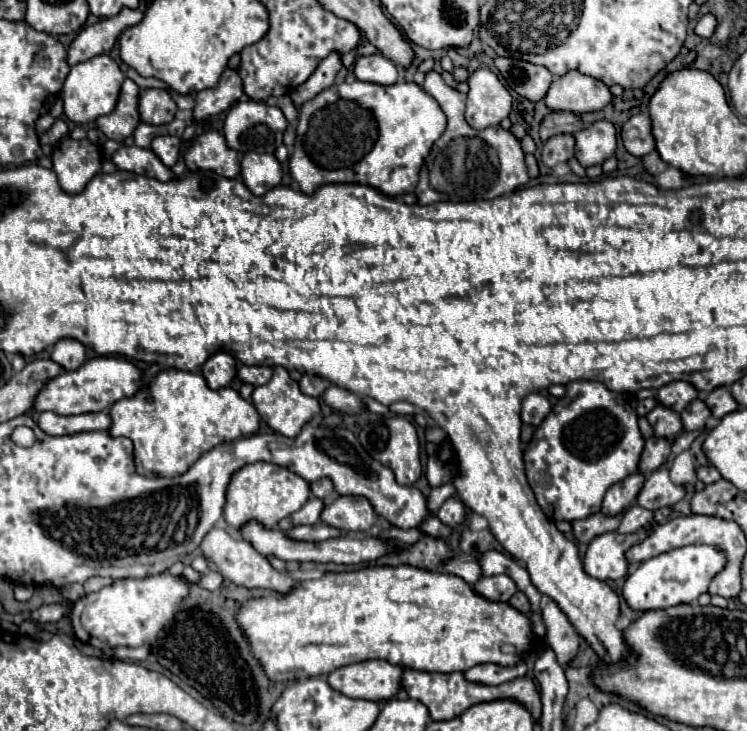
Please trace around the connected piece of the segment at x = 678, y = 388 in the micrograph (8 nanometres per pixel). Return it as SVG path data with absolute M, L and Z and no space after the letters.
M673 382L673 384L667 384L663 388L659 388L657 392L657 400L669 408L673 408L675 412L683 412L685 406L695 400L699 396L697 388L691 384L691 382Z

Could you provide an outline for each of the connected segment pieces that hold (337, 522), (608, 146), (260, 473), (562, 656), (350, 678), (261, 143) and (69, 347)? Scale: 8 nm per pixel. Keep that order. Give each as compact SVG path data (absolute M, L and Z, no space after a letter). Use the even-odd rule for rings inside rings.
M337 496L333 502L325 504L321 512L321 522L347 532L369 532L375 524L375 518L377 514L373 506L363 496Z
M607 120L593 122L591 126L579 130L575 134L575 158L581 166L603 164L617 148L617 132L615 126Z
M255 462L255 464L243 466L233 474L231 484L227 488L227 504L223 512L231 528L243 526L247 518L259 518L263 526L277 526L281 518L297 512L309 500L309 496L311 496L309 482L303 480L299 474L277 464Z
M555 602L543 608L543 622L547 628L547 642L561 666L567 666L579 652L579 634Z
M365 660L341 666L327 676L327 684L351 698L367 698L375 702L389 700L397 694L403 668L387 660Z
M247 100L247 102L237 102L227 118L225 118L225 126L223 126L223 134L227 138L227 144L237 150L237 152L247 152L247 150L255 150L255 152L267 152L273 154L281 144L283 144L283 132L287 128L287 120L281 112L281 108L277 106L267 106L265 102L255 102L255 100Z
M65 338L65 340L59 340L55 346L53 346L53 352L51 352L51 360L57 362L63 370L77 370L79 366L83 366L85 362L85 346L81 342L75 342L71 338Z

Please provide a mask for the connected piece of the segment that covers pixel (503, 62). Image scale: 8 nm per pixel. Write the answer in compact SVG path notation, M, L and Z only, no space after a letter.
M495 56L493 62L501 72L501 76L505 78L505 82L509 84L509 88L513 88L519 96L531 102L543 100L553 82L553 76L545 66L533 66L525 60L501 58L501 56Z

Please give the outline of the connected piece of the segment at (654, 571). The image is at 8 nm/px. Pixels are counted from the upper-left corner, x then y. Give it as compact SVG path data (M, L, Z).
M693 544L669 550L655 558L645 560L633 574L627 576L623 596L633 610L667 610L677 604L691 604L701 594L709 592L711 580L727 566L727 556L717 546Z

